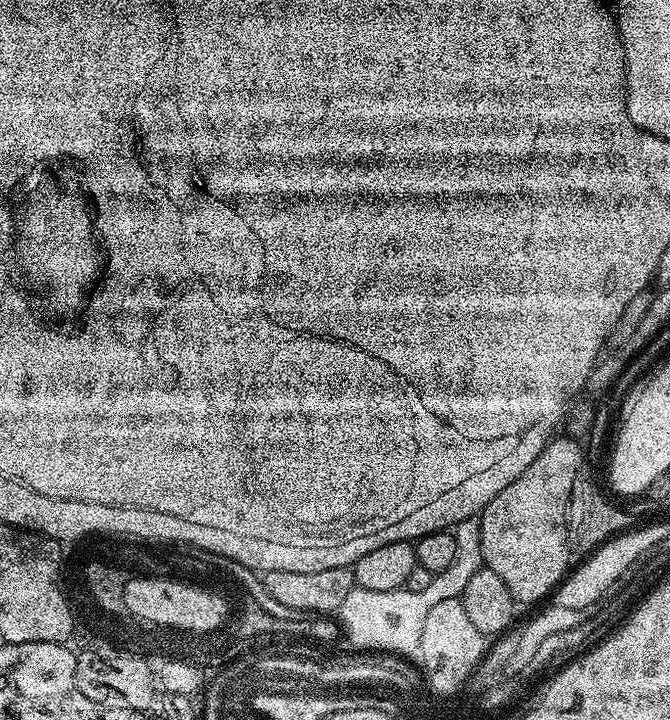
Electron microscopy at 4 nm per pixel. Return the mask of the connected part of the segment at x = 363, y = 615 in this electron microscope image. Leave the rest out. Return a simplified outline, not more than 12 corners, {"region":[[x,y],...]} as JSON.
{"region":[[479,519],[415,592],[352,587],[340,628],[370,652],[414,652],[426,614],[485,567]]}

